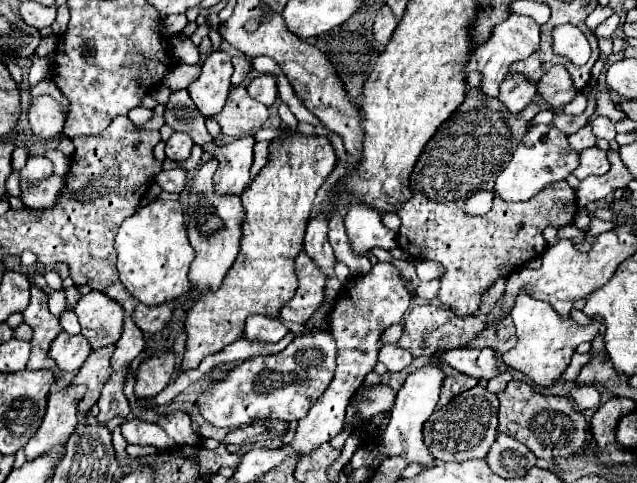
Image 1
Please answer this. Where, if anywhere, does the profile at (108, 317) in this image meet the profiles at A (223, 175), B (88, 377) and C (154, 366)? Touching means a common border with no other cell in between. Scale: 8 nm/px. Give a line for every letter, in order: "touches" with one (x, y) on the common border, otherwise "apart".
A: apart
B: touches (104, 346)
C: apart

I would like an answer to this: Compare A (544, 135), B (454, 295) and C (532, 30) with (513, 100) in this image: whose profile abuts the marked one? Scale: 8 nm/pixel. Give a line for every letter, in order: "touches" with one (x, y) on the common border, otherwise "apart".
A: apart
B: touches (513, 111)
C: touches (501, 83)

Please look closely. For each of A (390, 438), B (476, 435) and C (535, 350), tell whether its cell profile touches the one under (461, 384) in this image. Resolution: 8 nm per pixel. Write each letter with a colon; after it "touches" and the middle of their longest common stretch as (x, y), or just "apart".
A: touches (442, 385)
B: touches (457, 395)
C: apart

